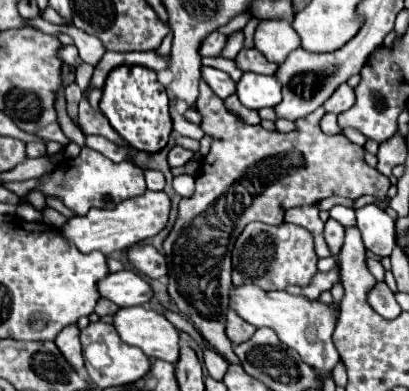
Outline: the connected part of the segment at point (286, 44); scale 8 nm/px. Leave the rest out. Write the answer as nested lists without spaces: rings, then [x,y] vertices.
[[[261,20],[253,36],[255,48],[275,64],[287,60],[291,50],[299,48],[299,36],[295,34],[289,20]]]

